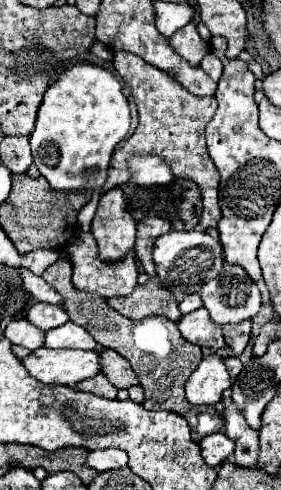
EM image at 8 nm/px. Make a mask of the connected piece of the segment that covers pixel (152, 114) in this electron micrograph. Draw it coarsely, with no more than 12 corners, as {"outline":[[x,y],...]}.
{"outline":[[114,52],[138,106],[100,194],[130,180],[128,158],[160,156],[200,186],[200,226],[216,228],[218,170],[196,98],[138,56]]}

